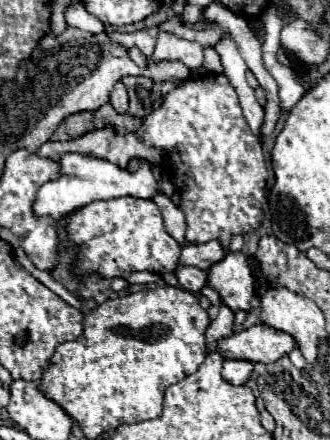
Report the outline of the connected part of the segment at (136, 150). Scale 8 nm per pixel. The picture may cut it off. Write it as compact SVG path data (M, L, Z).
M107 126L107 128L99 128L95 132L87 132L75 140L67 140L67 142L45 142L37 154L39 156L45 156L45 158L51 158L51 160L61 160L63 154L67 152L79 152L79 154L85 154L85 156L95 156L95 158L103 158L103 160L109 160L113 164L117 164L119 168L127 168L129 160L131 158L143 158L151 164L159 164L167 158L167 154L163 150L157 150L157 148L151 148L151 146L145 146L143 140L139 140L139 134L137 132L129 132L129 134L121 134L117 132L115 128Z

